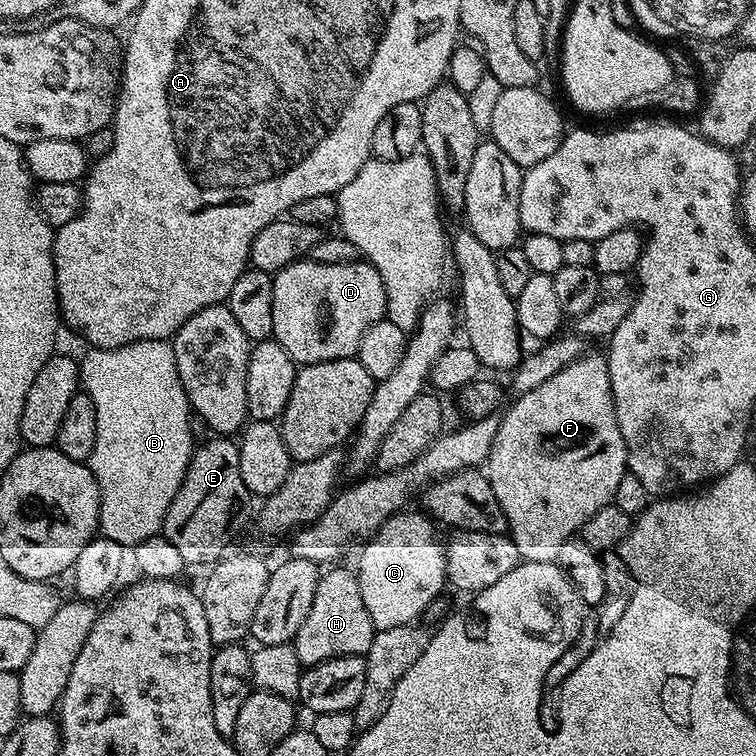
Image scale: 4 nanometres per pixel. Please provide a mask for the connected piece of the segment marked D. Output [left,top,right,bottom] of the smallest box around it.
[272,258,386,366]

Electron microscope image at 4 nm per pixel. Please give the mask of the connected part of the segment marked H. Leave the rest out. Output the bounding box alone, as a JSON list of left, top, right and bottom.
[294,566,377,666]

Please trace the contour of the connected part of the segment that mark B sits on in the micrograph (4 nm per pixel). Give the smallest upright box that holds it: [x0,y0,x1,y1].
[79,340,194,546]

